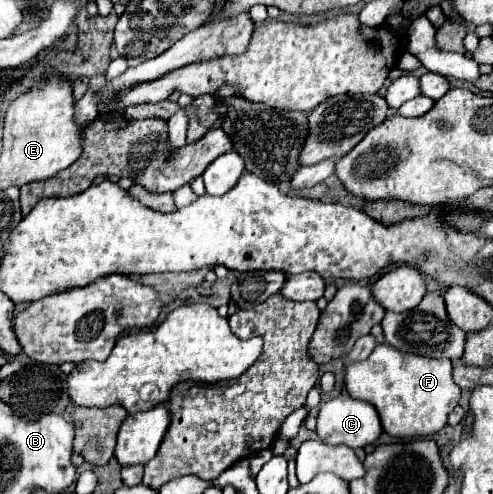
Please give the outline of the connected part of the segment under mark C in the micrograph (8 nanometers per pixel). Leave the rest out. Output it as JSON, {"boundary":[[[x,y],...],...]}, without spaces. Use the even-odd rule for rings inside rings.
{"boundary":[[[340,393],[338,397],[322,403],[318,411],[316,433],[320,435],[322,441],[330,445],[346,445],[346,447],[356,449],[356,447],[366,447],[374,443],[382,433],[382,425],[380,425],[380,417],[374,405],[360,399],[352,399],[348,393]]]}

